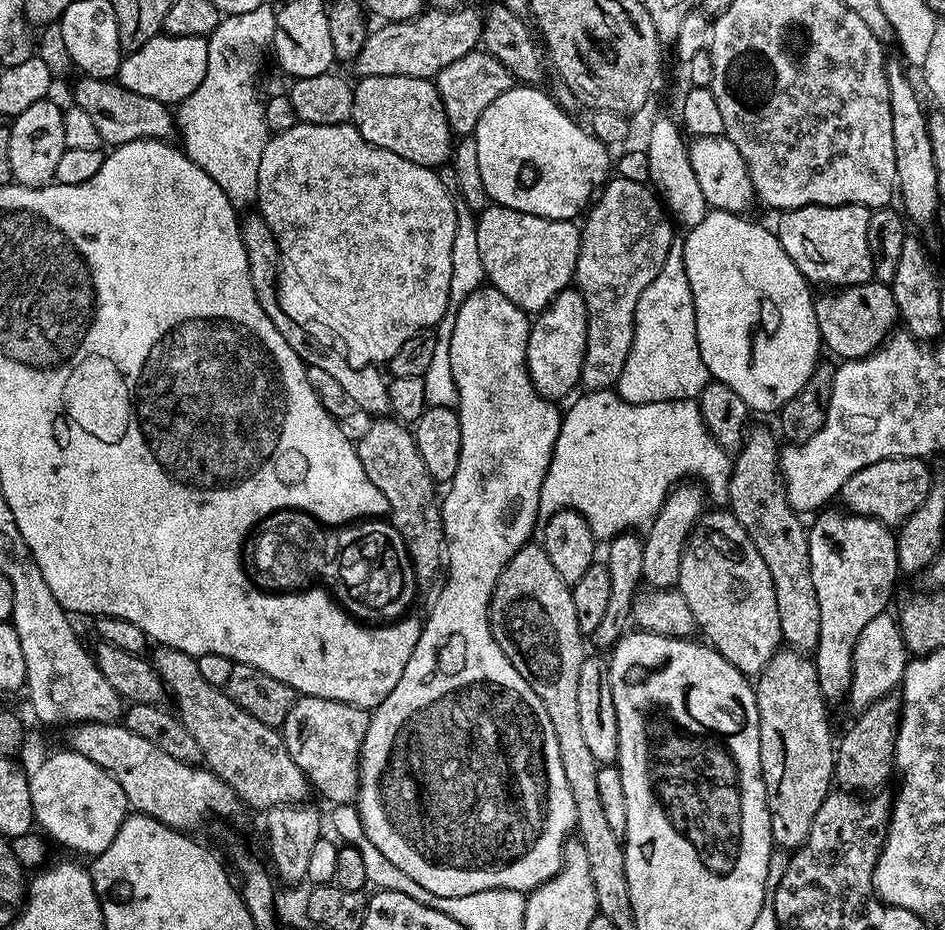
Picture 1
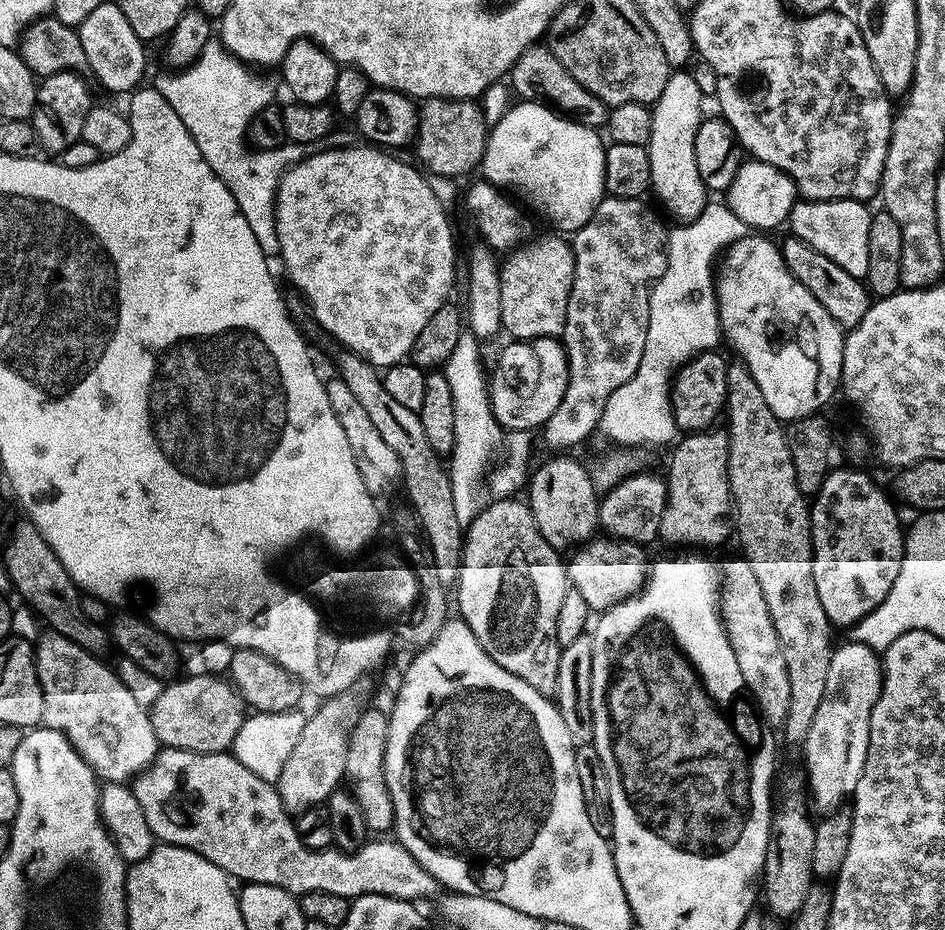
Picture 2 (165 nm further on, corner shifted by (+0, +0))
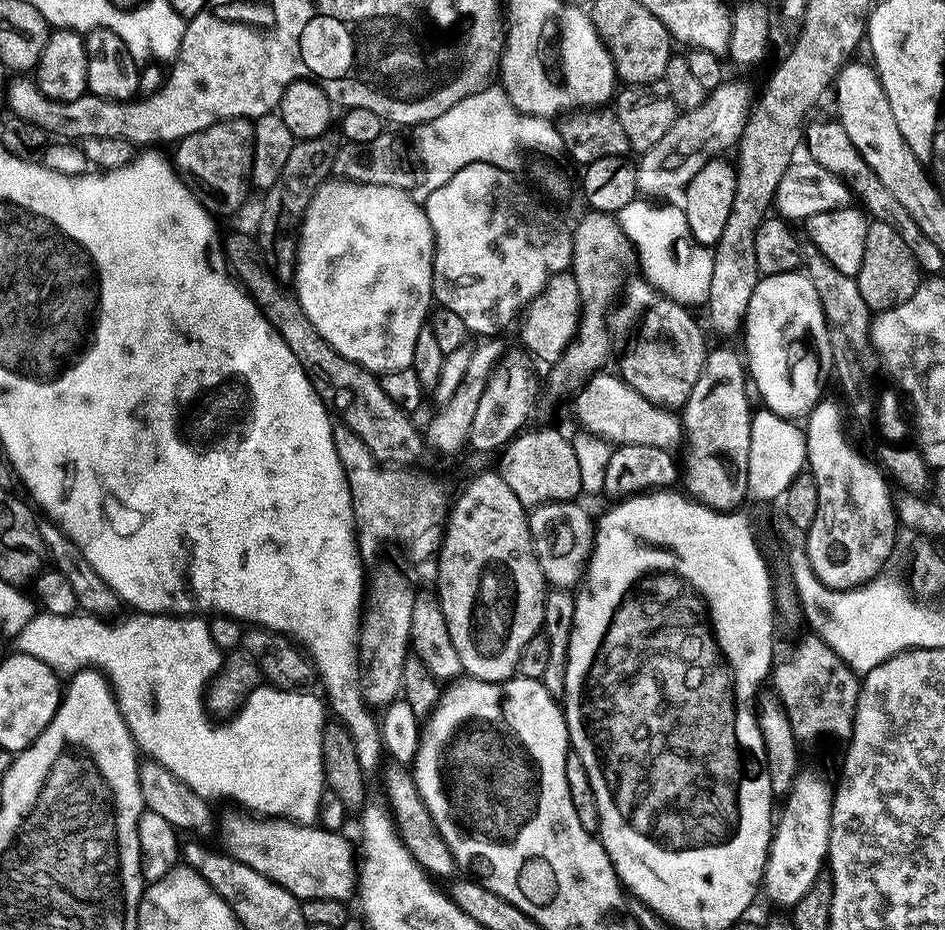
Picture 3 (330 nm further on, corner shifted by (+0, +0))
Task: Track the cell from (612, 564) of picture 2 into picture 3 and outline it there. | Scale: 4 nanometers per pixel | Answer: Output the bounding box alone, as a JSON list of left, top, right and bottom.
[528,502,594,590]

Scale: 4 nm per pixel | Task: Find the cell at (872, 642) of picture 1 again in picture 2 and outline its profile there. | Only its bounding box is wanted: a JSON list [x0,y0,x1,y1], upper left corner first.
[802,642,884,814]

